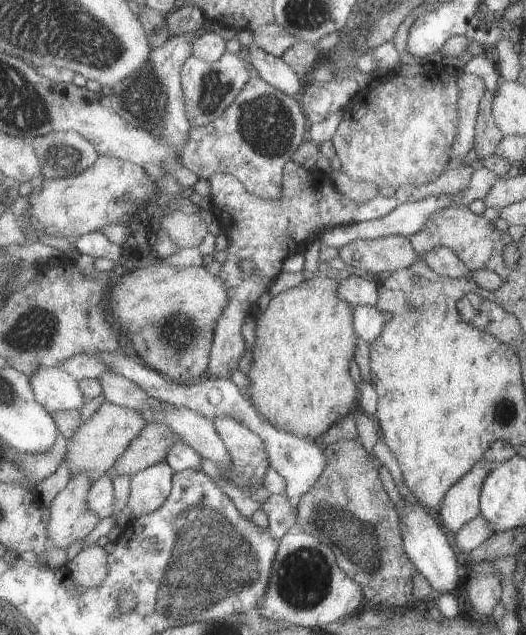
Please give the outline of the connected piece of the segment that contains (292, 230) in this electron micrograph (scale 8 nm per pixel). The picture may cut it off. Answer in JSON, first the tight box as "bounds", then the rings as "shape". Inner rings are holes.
{"bounds":[208,160,399,378],"shape":[[[290,160],[285,167],[285,177],[283,180],[282,197],[280,199],[262,199],[256,197],[254,193],[247,190],[247,186],[243,181],[237,177],[225,173],[216,173],[211,179],[213,187],[213,195],[211,203],[216,211],[223,213],[223,218],[228,223],[230,229],[231,244],[227,250],[228,258],[222,264],[221,270],[218,273],[220,277],[224,278],[224,283],[228,287],[228,297],[230,303],[224,309],[224,313],[220,315],[220,319],[216,321],[216,331],[214,337],[214,345],[211,351],[211,363],[209,365],[208,376],[214,378],[230,378],[232,371],[238,369],[238,361],[244,355],[246,350],[246,339],[242,335],[242,327],[244,327],[244,319],[252,317],[256,311],[256,301],[268,292],[270,285],[274,279],[283,272],[284,261],[288,259],[293,253],[303,250],[307,243],[304,240],[306,233],[313,232],[314,235],[322,233],[324,229],[336,227],[336,225],[351,224],[354,222],[375,220],[387,216],[399,206],[399,201],[396,196],[384,197],[384,195],[376,195],[367,202],[356,202],[349,199],[348,196],[343,195],[336,189],[336,185],[332,182],[332,177],[325,174],[321,170],[306,169],[304,165],[298,165],[295,161]],[[240,260],[248,260],[254,263],[254,269],[251,273],[244,273],[238,267]]]}

